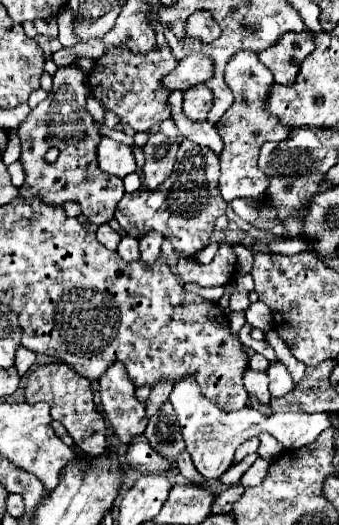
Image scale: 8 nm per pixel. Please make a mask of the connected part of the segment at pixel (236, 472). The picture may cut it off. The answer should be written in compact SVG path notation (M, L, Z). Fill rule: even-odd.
M249 454L247 458L243 458L239 464L235 464L235 466L231 466L221 478L219 478L219 482L221 484L225 484L225 486L235 486L237 482L239 482L239 478L245 474L245 470L257 460L259 456L257 454Z

